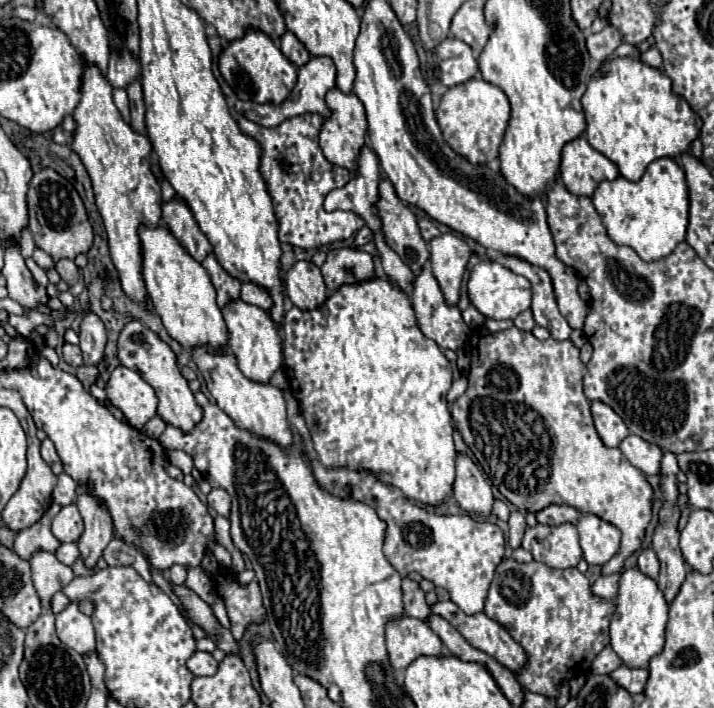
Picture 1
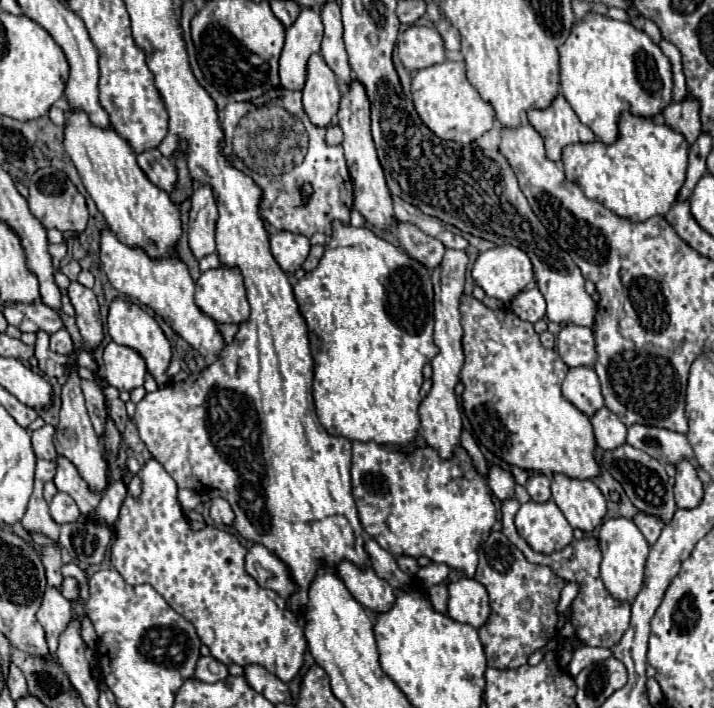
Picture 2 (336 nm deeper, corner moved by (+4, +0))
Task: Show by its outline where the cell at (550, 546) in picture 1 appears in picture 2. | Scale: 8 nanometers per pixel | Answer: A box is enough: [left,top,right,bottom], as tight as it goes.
[514,500,574,554]

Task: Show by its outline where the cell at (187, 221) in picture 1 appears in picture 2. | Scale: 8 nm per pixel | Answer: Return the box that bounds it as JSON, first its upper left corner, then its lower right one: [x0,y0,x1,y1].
[138,150,178,192]

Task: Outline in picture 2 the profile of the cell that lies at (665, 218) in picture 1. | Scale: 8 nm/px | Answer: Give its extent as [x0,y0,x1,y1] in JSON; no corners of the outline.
[562,112,688,222]

